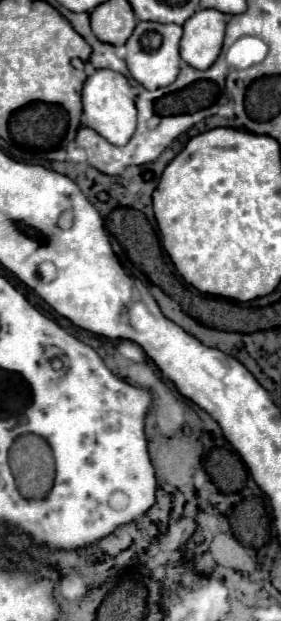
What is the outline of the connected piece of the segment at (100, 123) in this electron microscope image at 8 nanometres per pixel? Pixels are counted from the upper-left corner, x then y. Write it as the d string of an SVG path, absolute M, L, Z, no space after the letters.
M98 69L94 75L90 75L82 89L82 125L94 129L98 135L102 135L112 145L126 145L130 137L136 131L136 105L134 105L134 93L126 81L124 75L114 73L110 69Z

